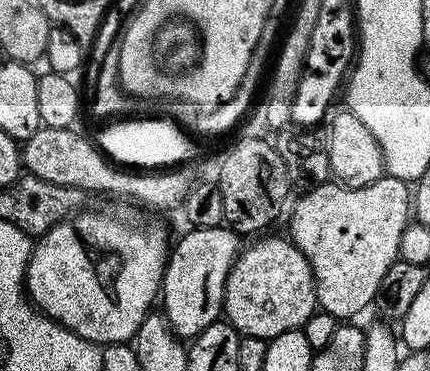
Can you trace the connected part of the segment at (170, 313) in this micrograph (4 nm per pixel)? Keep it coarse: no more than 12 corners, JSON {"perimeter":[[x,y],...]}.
{"perimeter":[[228,225],[172,244],[159,303],[178,339],[222,318],[242,247]]}

